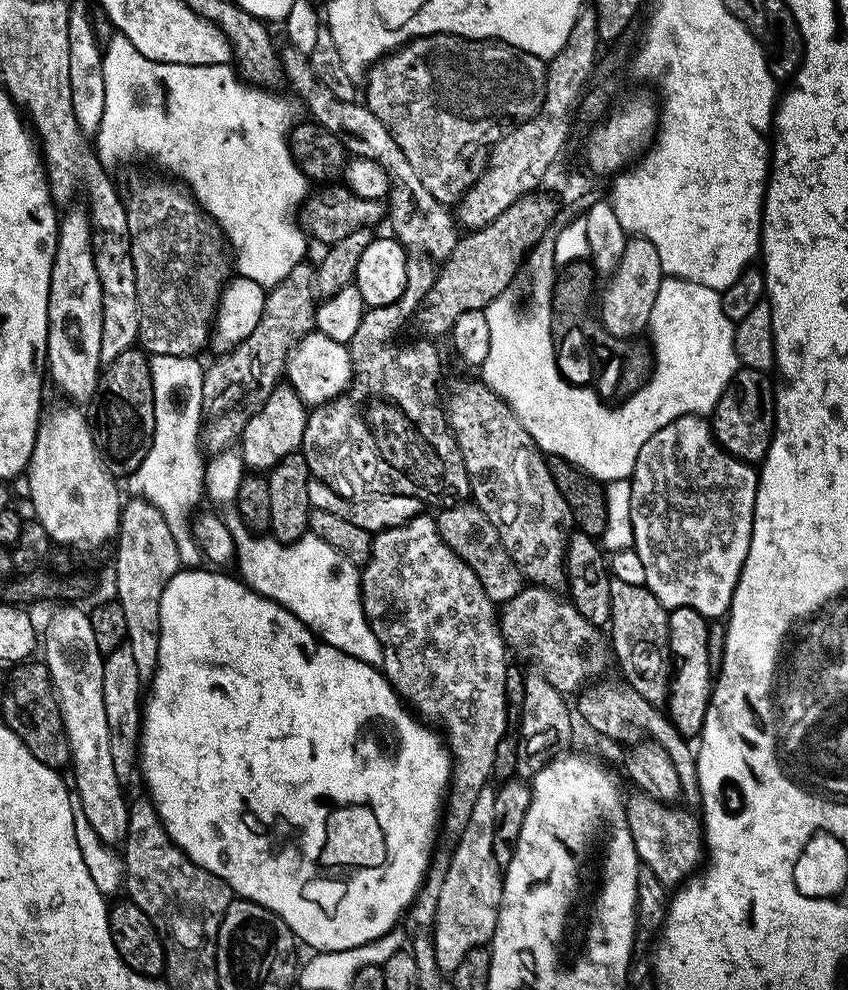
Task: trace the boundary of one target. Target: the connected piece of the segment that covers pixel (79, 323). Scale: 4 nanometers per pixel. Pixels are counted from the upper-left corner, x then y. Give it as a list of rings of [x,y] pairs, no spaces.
[[[74,208],[61,215],[57,223],[54,264],[51,266],[50,298],[47,302],[47,358],[46,366],[52,383],[75,405],[89,403],[96,395],[97,382],[102,371],[102,284],[94,265],[92,222],[87,209]]]

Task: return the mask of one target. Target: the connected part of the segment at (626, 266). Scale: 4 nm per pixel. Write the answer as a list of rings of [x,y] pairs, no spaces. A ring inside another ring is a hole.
[[[632,236],[627,241],[616,269],[607,277],[604,297],[600,300],[598,319],[610,335],[619,340],[631,341],[632,336],[643,333],[650,322],[650,310],[654,310],[654,298],[658,298],[658,286],[666,279],[662,270],[662,258],[654,250],[654,242],[644,236]]]

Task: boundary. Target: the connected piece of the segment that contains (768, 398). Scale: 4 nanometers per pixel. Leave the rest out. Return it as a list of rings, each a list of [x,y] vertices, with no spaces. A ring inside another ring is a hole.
[[[737,368],[728,389],[724,391],[722,398],[716,403],[716,409],[710,414],[710,423],[712,435],[725,452],[745,462],[763,461],[764,455],[768,453],[772,432],[776,429],[773,381],[765,373],[753,368]]]

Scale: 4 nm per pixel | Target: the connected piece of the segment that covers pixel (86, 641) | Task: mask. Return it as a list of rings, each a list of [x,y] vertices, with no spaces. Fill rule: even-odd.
[[[60,606],[56,613],[48,620],[48,629],[42,632],[43,663],[48,666],[48,673],[52,679],[52,687],[56,690],[56,697],[60,699],[60,713],[62,722],[66,726],[66,738],[70,742],[72,759],[70,773],[76,779],[74,792],[82,800],[82,811],[90,822],[98,838],[111,846],[123,845],[128,836],[128,806],[124,800],[122,777],[116,772],[114,757],[110,754],[110,726],[106,726],[106,706],[102,703],[102,670],[104,669],[105,653],[98,650],[98,642],[94,638],[94,626],[90,626],[90,618],[85,609],[80,606]]]

